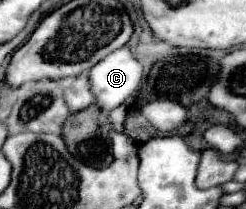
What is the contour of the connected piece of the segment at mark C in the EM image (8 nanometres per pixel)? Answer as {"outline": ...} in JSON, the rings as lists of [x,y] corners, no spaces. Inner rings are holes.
{"outline":[[[129,47],[109,53],[89,71],[95,105],[103,109],[103,117],[135,95],[143,83],[143,65]]]}

